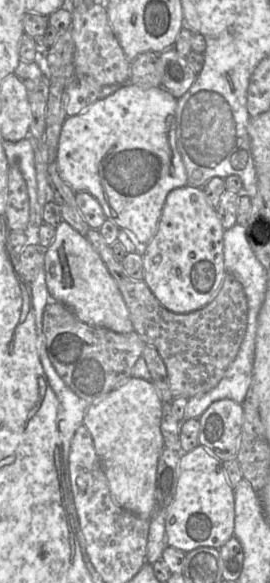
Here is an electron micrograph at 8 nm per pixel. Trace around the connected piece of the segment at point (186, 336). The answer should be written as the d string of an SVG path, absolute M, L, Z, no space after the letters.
M90 229L85 236L108 268L117 283L124 302L128 308L134 331L148 346L154 347L162 358L168 374L170 391L173 398L185 397L190 399L203 395L215 388L226 370L236 358L238 349L245 336L247 326L247 300L242 284L232 275L226 273L216 297L200 310L178 314L164 308L151 292L147 284L130 278L113 253L112 245L108 245L99 230Z

